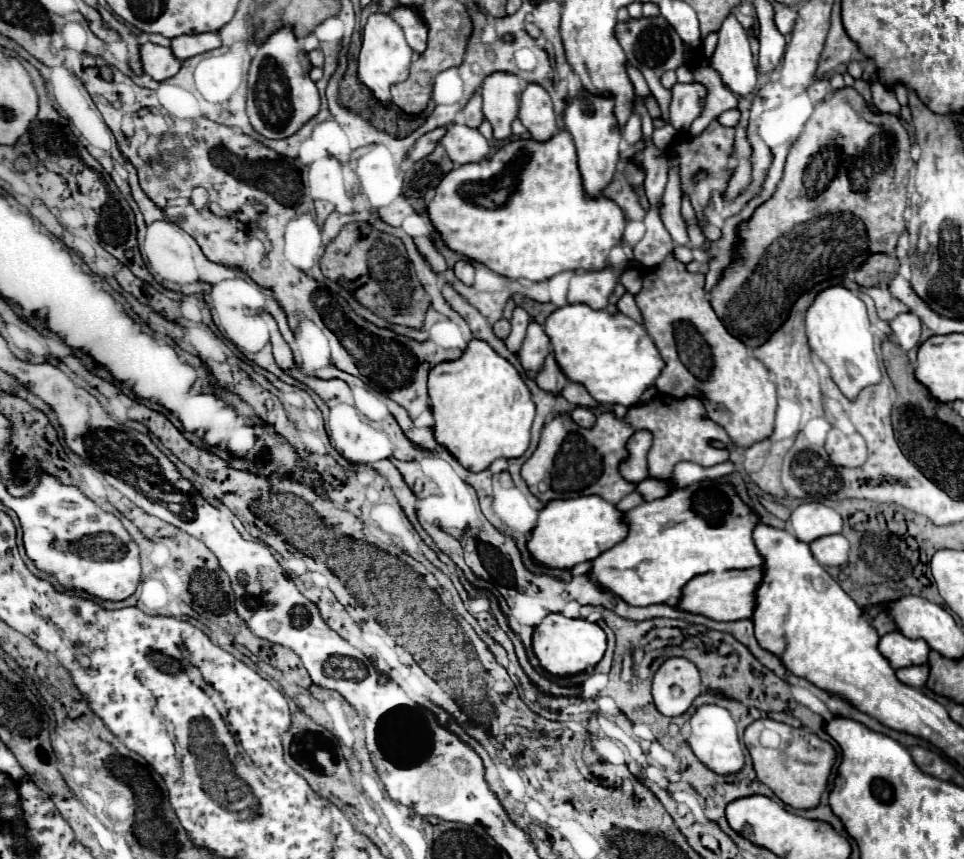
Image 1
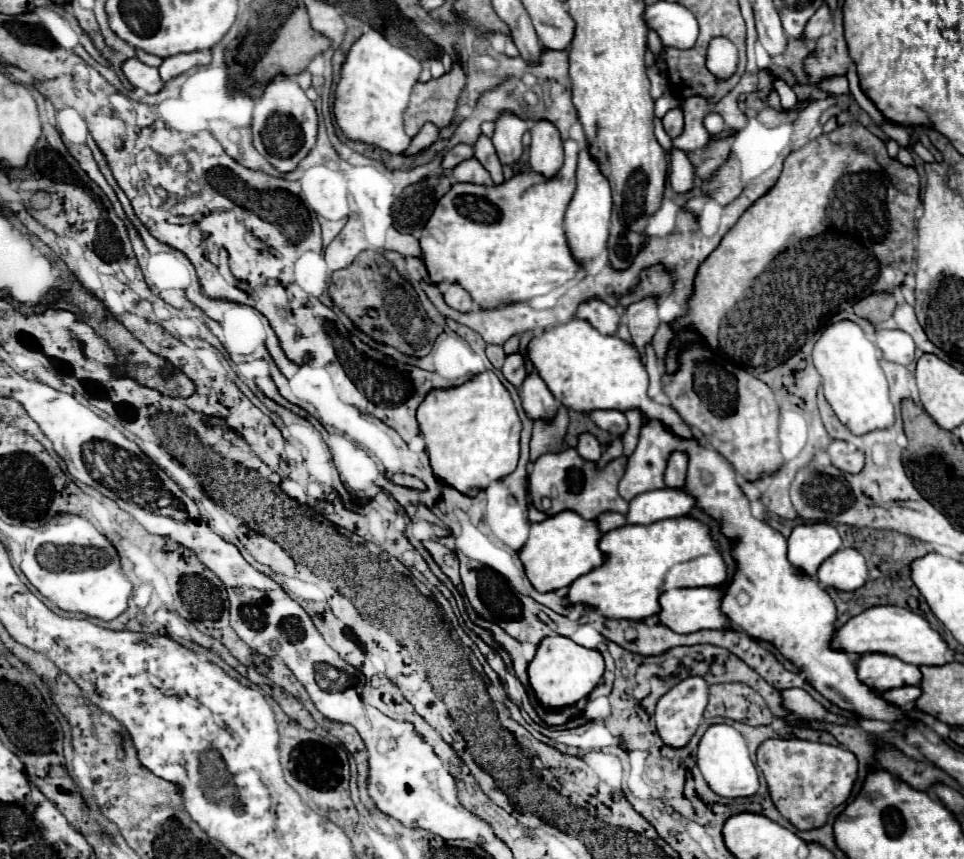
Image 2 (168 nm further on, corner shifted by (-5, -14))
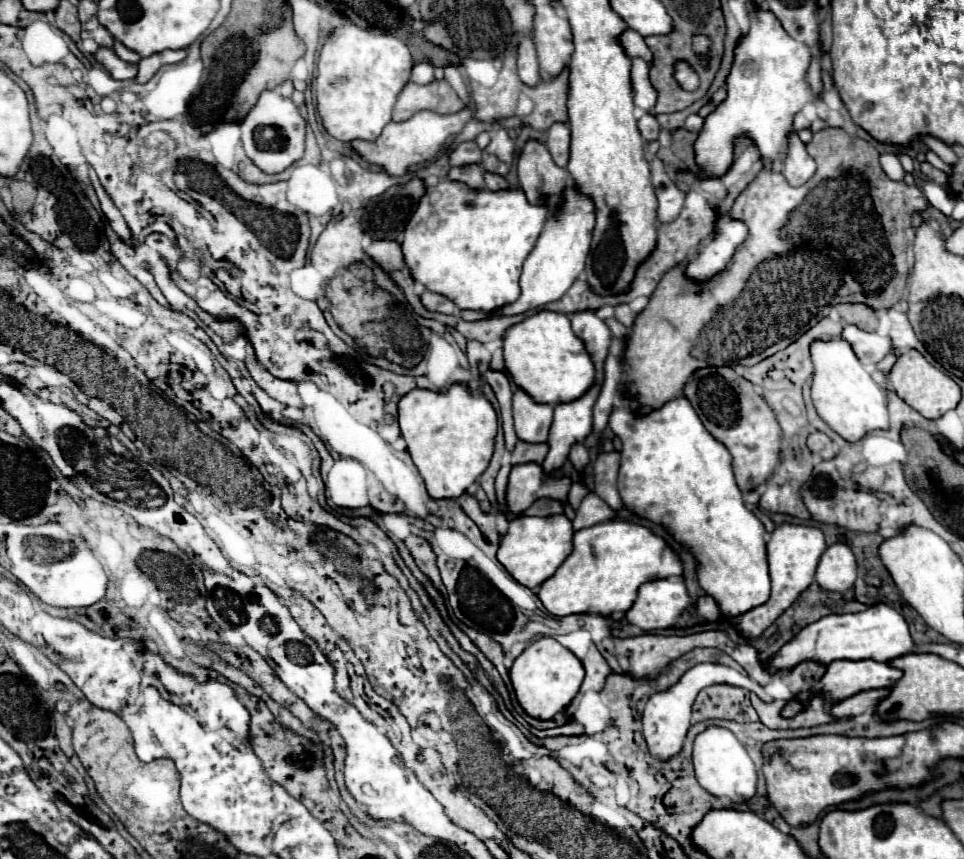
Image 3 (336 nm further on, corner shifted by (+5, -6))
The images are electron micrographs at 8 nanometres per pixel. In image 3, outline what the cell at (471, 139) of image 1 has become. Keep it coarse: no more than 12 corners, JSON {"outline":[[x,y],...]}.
{"outline":[[479,165],[451,167],[447,179],[485,189]]}

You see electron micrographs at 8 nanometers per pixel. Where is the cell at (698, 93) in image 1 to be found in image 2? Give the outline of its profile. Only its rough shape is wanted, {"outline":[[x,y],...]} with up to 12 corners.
{"outline":[[681,109],[667,111],[661,119],[663,129],[671,139],[683,131]]}

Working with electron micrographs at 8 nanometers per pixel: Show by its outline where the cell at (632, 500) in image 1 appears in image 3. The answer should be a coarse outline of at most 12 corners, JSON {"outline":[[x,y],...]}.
{"outline":[[589,493],[577,509],[573,527],[609,521],[615,511]]}

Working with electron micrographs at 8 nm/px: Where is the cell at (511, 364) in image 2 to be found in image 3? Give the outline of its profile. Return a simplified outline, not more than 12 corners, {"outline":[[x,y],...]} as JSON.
{"outline":[[489,369],[483,379],[501,405],[505,445],[517,443],[511,417],[511,381],[505,371]]}

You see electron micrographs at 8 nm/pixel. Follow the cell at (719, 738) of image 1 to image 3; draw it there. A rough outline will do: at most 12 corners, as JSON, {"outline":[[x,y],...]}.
{"outline":[[711,725],[693,741],[695,777],[733,803],[755,795],[739,739]]}

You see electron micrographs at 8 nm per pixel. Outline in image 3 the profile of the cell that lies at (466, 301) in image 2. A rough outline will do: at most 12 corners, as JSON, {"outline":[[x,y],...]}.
{"outline":[[425,291],[421,301],[431,311],[457,315],[457,305],[445,295]]}

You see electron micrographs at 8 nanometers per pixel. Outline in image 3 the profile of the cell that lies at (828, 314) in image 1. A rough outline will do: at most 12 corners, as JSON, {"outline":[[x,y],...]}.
{"outline":[[841,337],[811,343],[811,399],[847,441],[889,427],[885,395]]}

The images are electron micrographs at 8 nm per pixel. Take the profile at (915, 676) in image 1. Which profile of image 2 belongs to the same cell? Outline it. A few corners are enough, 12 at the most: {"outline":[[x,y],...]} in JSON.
{"outline":[[907,685],[883,693],[887,703],[909,707],[919,695],[919,687]]}

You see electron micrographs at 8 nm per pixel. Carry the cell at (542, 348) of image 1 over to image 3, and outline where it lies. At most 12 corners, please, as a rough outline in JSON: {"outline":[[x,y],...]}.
{"outline":[[527,391],[513,395],[517,437],[545,441],[553,405],[537,403]]}

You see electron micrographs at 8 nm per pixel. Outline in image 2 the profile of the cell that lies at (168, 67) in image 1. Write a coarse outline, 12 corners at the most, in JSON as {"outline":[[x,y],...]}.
{"outline":[[137,57],[121,65],[133,87],[157,93],[163,87],[159,71]]}

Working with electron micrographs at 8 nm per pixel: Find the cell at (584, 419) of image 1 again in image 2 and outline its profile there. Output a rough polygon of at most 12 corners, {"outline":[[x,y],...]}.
{"outline":[[591,433],[579,437],[577,451],[583,459],[597,461],[601,445]]}

